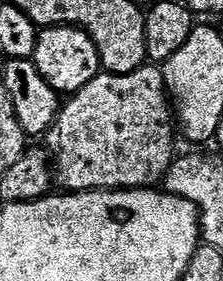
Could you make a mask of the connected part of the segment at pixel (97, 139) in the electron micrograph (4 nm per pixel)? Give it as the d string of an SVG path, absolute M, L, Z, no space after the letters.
M146 66L122 76L97 76L62 103L56 122L49 127L47 151L56 183L62 184L66 193L156 185L164 181L175 159L173 132L175 136L175 116L160 67Z

